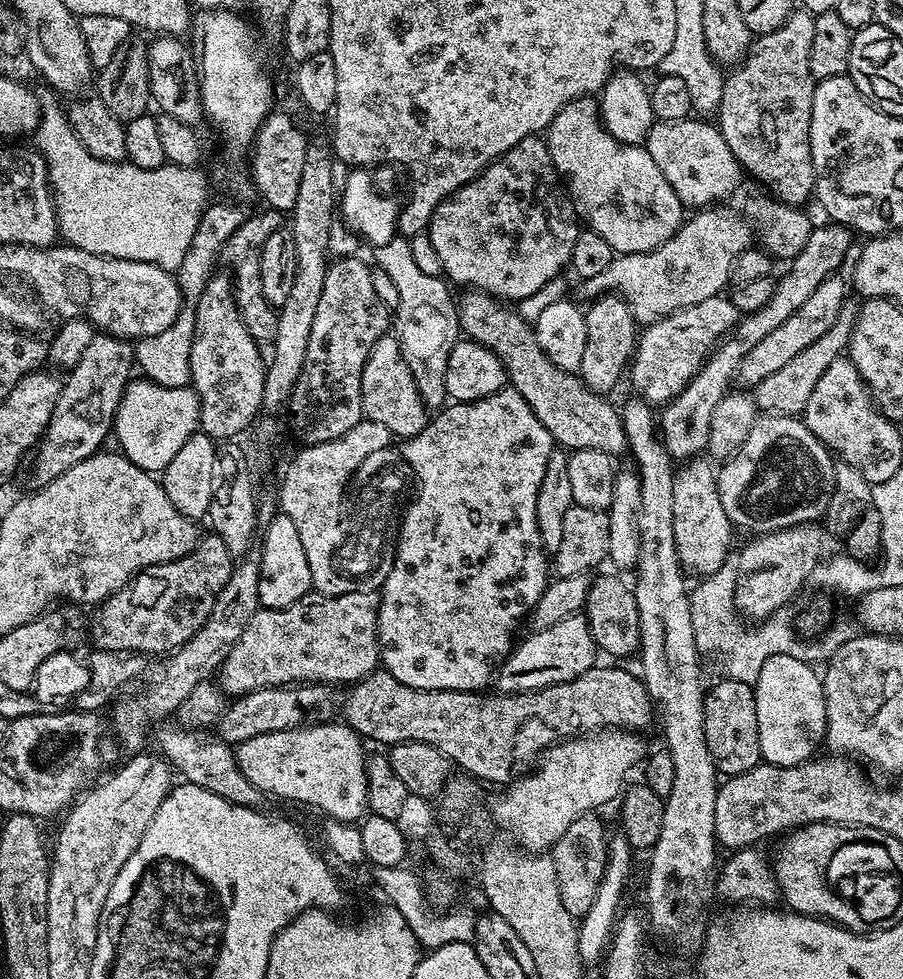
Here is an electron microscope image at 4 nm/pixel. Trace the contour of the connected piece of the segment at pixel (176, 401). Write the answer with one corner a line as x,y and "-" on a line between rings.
138,378
129,381
123,394
122,402
116,411
113,433
120,444
118,446
121,453
128,460
144,471
162,472
165,466
170,464
174,455
178,454
179,447
199,429
199,422
200,399
190,386
164,387
146,378

